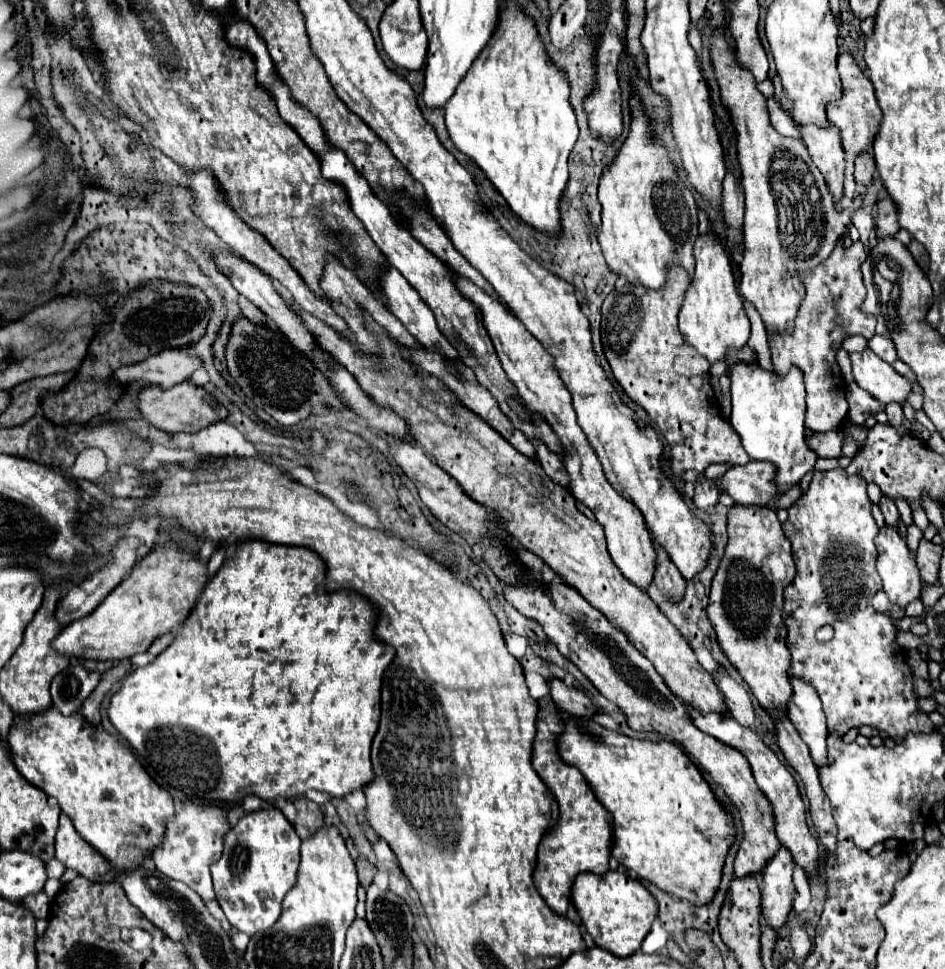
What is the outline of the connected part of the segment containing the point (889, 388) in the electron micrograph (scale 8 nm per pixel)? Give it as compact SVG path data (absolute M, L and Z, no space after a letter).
M870 347L860 353L850 353L852 373L856 383L868 391L882 405L896 401L904 403L910 393L910 383L906 377L898 375L890 363L880 359Z

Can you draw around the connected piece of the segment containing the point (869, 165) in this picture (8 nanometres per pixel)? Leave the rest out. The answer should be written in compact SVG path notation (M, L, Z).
M864 153L864 155L856 157L854 179L856 179L856 183L858 183L858 185L868 187L868 185L872 183L872 179L874 179L874 173L876 173L876 163L874 163L874 159L872 159L868 153Z

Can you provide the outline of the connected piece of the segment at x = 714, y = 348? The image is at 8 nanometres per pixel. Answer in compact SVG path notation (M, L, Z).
M708 233L698 237L694 245L694 281L686 289L686 299L680 309L680 333L702 357L712 363L728 357L728 351L742 349L750 337L750 321L742 307L742 297L736 293L730 261L718 239Z

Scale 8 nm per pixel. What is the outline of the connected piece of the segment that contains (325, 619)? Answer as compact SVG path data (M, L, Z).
M242 541L242 543L234 549L234 553L232 553L230 557L224 559L224 563L222 563L222 567L218 569L218 573L208 581L204 593L200 595L198 603L194 605L190 617L186 619L186 623L182 625L182 631L174 637L174 641L172 641L150 665L136 667L134 671L130 671L130 673L126 675L122 687L112 695L110 707L108 707L108 719L110 719L110 723L112 723L112 725L116 727L116 731L128 741L128 745L136 751L136 755L140 757L140 761L142 761L142 765L146 767L148 775L150 775L162 789L166 789L166 791L174 797L174 801L178 801L178 803L186 803L186 801L188 801L188 803L196 803L196 805L206 805L206 803L242 803L246 795L256 795L256 797L260 797L260 799L272 803L272 801L276 801L278 797L282 797L282 799L296 799L296 797L304 795L308 789L324 791L324 793L328 793L328 795L332 795L332 797L344 797L344 795L356 791L356 789L366 787L370 781L374 781L374 769L372 769L372 763L370 763L370 745L372 745L372 739L374 739L374 735L376 735L376 731L378 731L378 721L380 721L380 685L382 685L382 673L384 673L384 669L392 663L392 659L394 659L394 649L392 649L390 645L386 645L386 643L382 643L382 641L378 641L378 639L374 637L374 631L372 631L372 629L374 629L374 623L376 623L376 617L374 617L376 611L374 611L372 603L370 603L368 599L364 599L362 595L352 593L352 591L334 591L334 593L326 591L326 587L324 587L324 575L326 575L324 561L322 561L314 551L310 551L310 549L306 549L306 547L286 547L286 545L266 543L266 541Z

